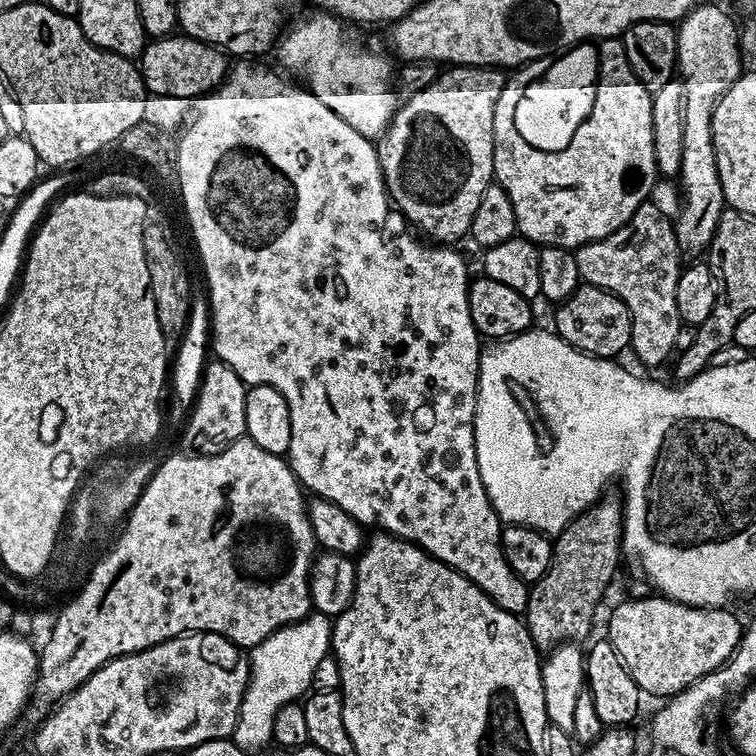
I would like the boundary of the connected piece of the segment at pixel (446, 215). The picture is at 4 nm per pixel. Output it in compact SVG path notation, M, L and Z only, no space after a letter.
M452 66L441 71L426 90L418 90L418 94L407 97L397 107L392 121L376 144L382 178L395 211L421 237L437 245L455 245L455 240L463 236L465 239L471 233L474 210L478 210L478 202L482 202L482 190L493 183L494 106L505 79L505 73L499 68Z

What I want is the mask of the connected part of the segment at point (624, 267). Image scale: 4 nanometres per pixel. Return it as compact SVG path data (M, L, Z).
M646 202L638 206L632 217L621 228L614 230L614 234L606 234L606 238L575 249L581 281L598 286L626 302L626 310L630 310L632 319L630 352L644 364L660 364L663 360L673 359L678 342L678 330L682 323L676 297L678 278L682 271L682 263L680 264L682 249L676 237L673 217L671 215L668 217L658 205L652 203Z

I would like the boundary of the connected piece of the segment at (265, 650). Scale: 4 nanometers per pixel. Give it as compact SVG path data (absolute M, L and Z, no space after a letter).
M313 611L303 620L278 629L251 649L246 694L242 698L236 729L230 737L245 754L252 754L270 744L278 710L299 701L311 689L318 662L330 655L332 626L333 621L329 617Z

